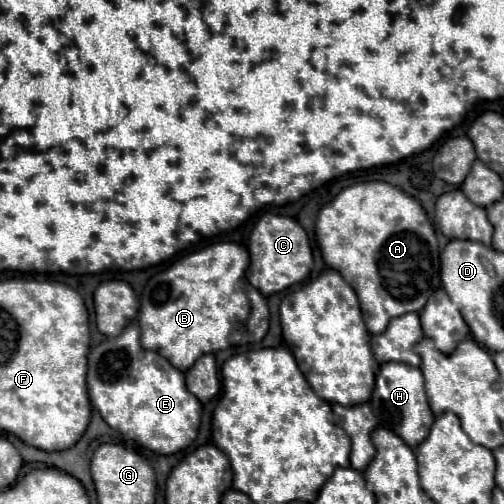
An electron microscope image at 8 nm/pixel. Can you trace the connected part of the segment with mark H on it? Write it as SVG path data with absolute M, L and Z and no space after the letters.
M402 362L382 364L380 374L376 378L376 388L370 398L370 406L374 408L378 424L386 430L392 430L410 448L416 448L418 444L422 444L422 440L426 440L434 424L434 414L430 410L426 390L424 390L424 376L420 368L414 368L410 364L402 364Z

